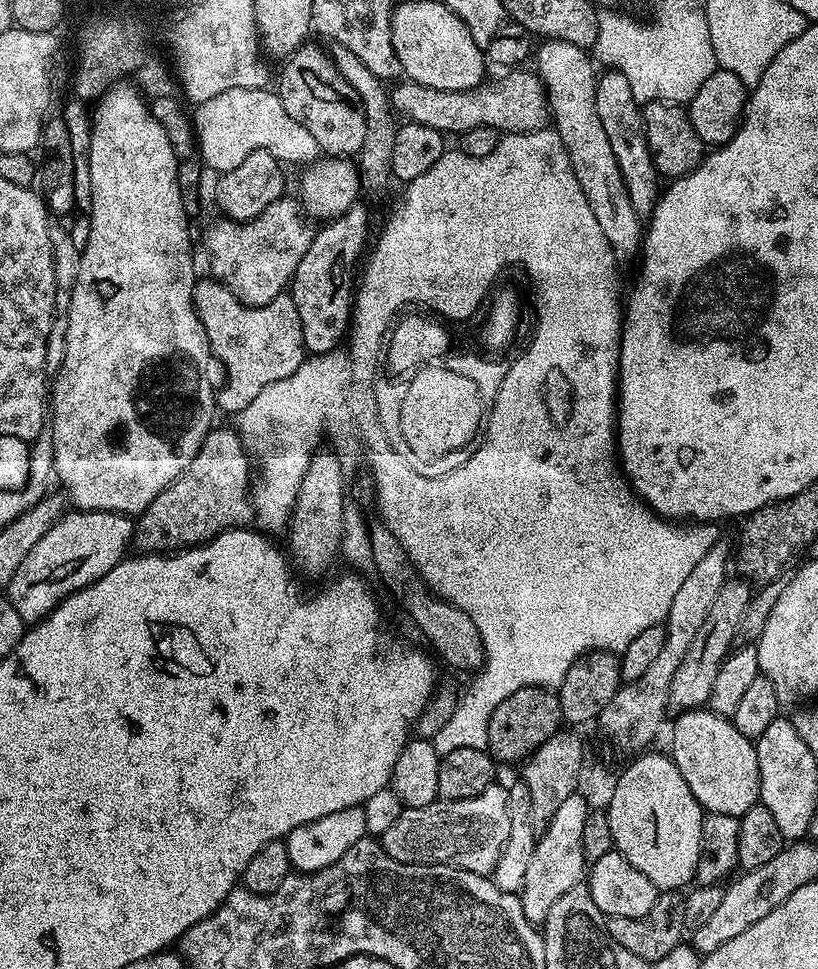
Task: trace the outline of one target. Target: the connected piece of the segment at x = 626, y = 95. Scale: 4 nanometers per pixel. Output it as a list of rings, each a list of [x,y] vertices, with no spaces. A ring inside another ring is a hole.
[[[608,70],[604,73],[596,81],[596,113],[602,122],[602,130],[606,130],[606,138],[610,138],[610,150],[614,150],[614,158],[618,158],[618,170],[622,170],[622,178],[630,194],[630,206],[634,206],[642,218],[648,218],[661,194],[662,180],[646,142],[642,108],[622,72]]]

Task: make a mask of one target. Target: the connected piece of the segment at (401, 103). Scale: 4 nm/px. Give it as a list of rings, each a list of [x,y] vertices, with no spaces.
[[[512,70],[507,73],[505,80],[489,79],[483,84],[470,90],[434,90],[430,86],[422,86],[411,82],[397,83],[390,92],[391,107],[401,116],[404,115],[405,121],[430,126],[434,130],[445,134],[459,134],[466,130],[474,130],[474,126],[490,126],[494,131],[501,134],[510,132],[536,132],[540,128],[547,128],[550,124],[550,113],[548,110],[548,96],[544,92],[544,83],[541,82],[535,71],[520,72],[524,70]]]

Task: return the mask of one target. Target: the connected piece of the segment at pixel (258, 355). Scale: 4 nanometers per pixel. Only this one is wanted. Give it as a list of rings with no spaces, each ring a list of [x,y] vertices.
[[[215,278],[197,279],[192,304],[196,308],[198,318],[206,330],[206,338],[210,342],[212,352],[220,365],[224,367],[224,382],[216,393],[216,408],[219,411],[235,414],[246,410],[266,386],[274,382],[282,382],[282,378],[290,378],[298,366],[302,366],[306,359],[306,349],[302,338],[302,321],[298,318],[298,306],[294,306],[291,295],[285,294],[274,298],[266,306],[250,308],[230,291],[226,285]]]

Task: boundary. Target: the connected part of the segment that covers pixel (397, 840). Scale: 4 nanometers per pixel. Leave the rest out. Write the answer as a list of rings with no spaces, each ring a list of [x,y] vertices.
[[[493,782],[482,794],[461,800],[437,799],[430,806],[404,808],[398,822],[379,837],[380,847],[390,858],[403,864],[441,864],[488,876],[510,834],[510,814],[506,814],[507,787]]]

